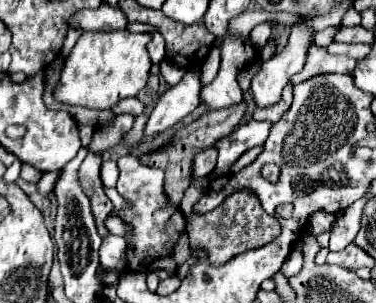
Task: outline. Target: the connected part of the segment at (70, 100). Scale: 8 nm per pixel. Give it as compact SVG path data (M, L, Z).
M89 31L79 37L65 67L61 79L53 89L59 103L79 105L87 109L111 109L125 97L135 97L145 85L151 69L151 59L145 49L149 43L149 33L129 33L129 31Z

